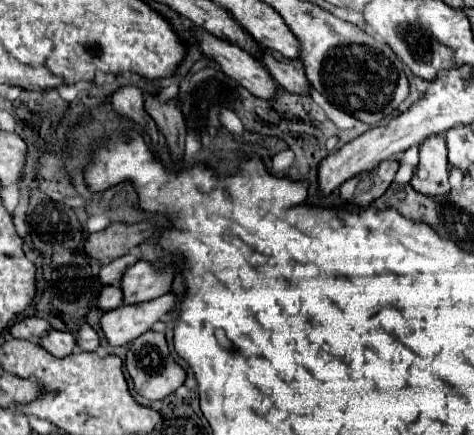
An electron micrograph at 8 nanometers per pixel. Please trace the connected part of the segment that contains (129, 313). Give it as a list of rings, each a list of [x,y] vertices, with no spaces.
[[[166,293],[154,301],[146,301],[144,305],[122,305],[118,309],[106,311],[100,319],[100,327],[112,347],[120,347],[132,343],[136,337],[146,333],[160,317],[164,317],[176,297]]]

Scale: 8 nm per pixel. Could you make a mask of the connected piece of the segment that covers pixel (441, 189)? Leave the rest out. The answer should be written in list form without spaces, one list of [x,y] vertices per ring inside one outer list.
[[[432,135],[420,143],[420,163],[410,185],[426,195],[444,195],[450,191],[446,141],[442,135]]]

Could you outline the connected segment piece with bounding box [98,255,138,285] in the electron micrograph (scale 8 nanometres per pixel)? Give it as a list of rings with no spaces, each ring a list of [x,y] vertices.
[[[124,255],[124,257],[118,257],[114,261],[110,261],[108,265],[104,265],[98,273],[98,279],[102,285],[118,285],[120,279],[122,279],[122,273],[132,267],[138,259],[134,255]]]

